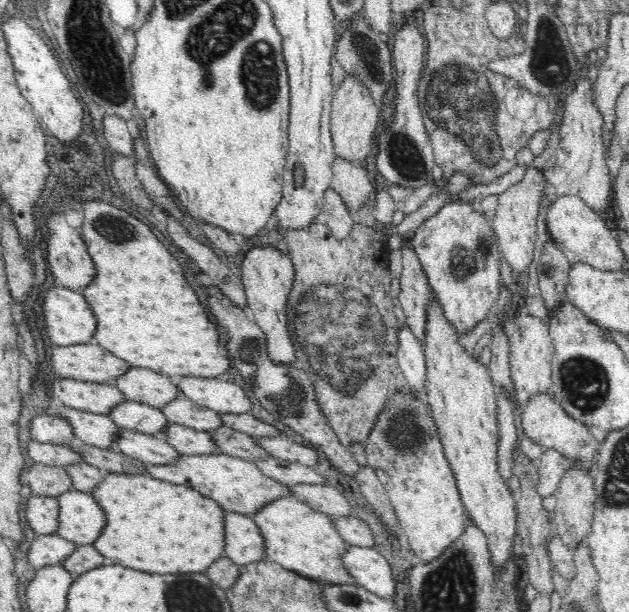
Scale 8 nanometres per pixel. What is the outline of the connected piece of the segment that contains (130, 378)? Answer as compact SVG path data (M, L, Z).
M130 366L113 385L125 399L160 409L181 394L175 379L141 367Z

